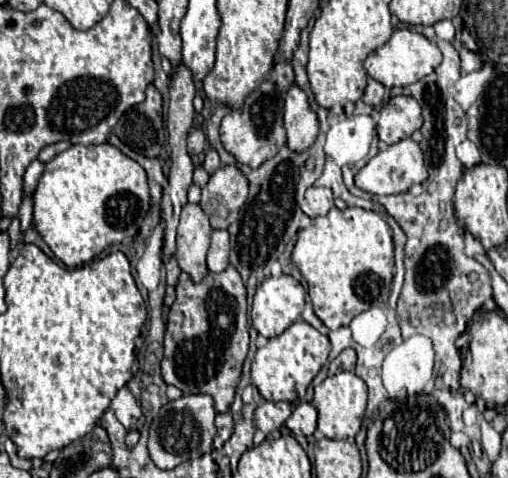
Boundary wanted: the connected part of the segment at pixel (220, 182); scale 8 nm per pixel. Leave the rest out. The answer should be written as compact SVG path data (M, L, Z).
M235 165L219 167L209 177L201 195L201 207L207 213L211 227L227 229L245 205L247 193L249 181Z

